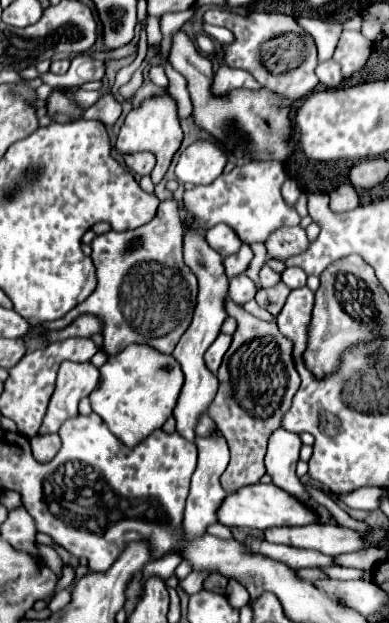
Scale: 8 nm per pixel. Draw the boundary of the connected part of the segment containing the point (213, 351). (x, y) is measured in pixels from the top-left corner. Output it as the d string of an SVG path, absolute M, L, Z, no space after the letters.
M219 334L219 338L209 346L209 350L207 350L207 354L205 354L205 362L207 362L207 368L209 368L213 374L217 372L221 360L223 360L223 356L225 356L225 352L229 350L231 340L233 340L233 338L227 336L227 334Z

